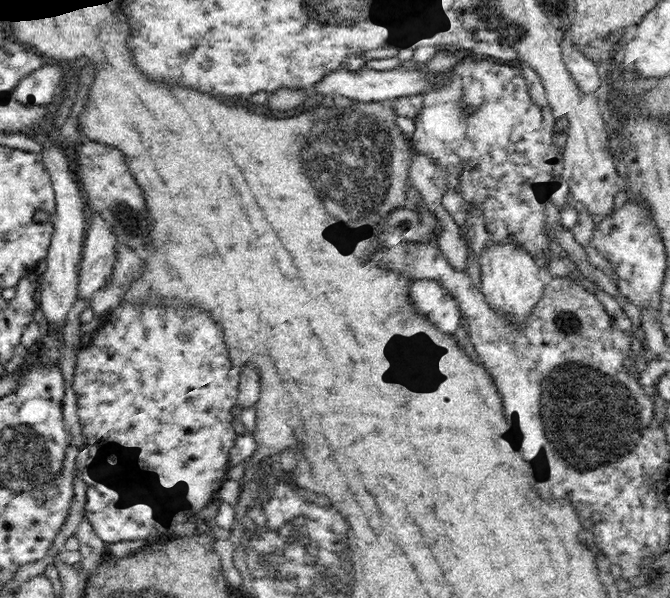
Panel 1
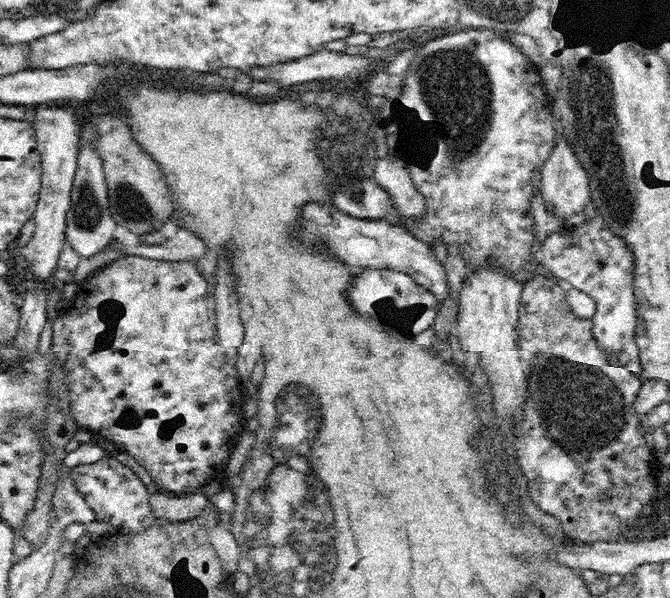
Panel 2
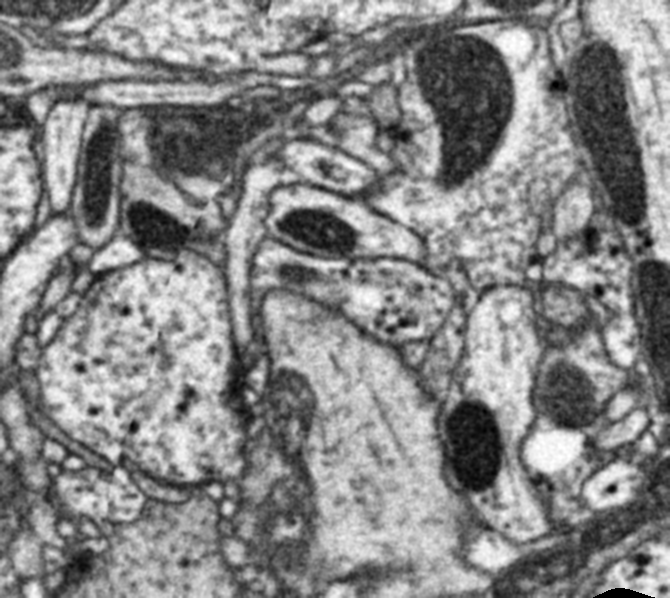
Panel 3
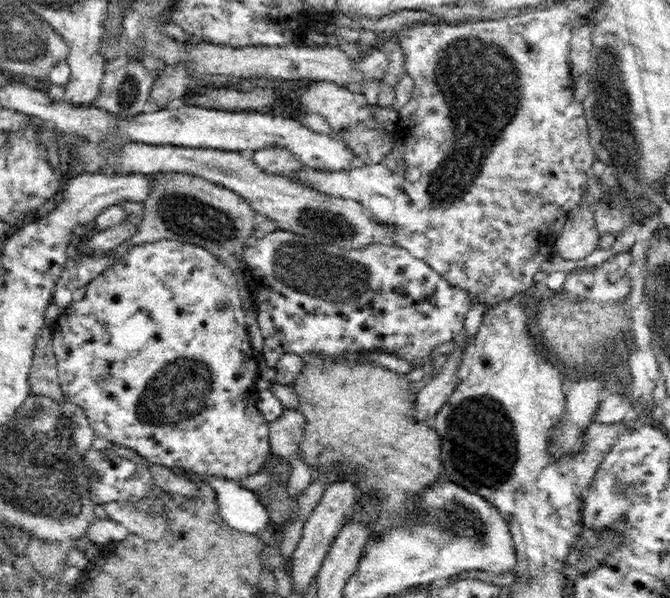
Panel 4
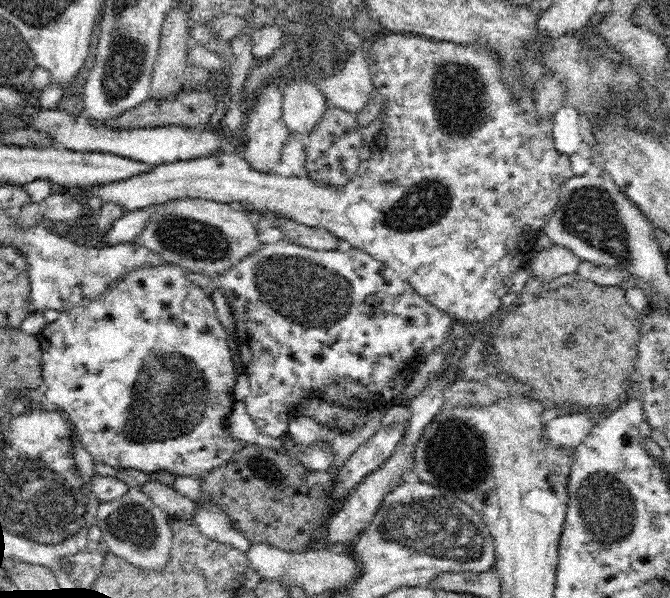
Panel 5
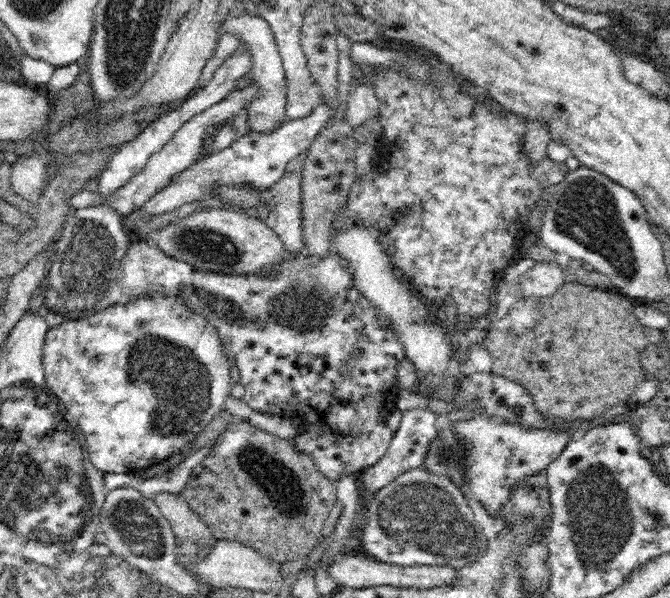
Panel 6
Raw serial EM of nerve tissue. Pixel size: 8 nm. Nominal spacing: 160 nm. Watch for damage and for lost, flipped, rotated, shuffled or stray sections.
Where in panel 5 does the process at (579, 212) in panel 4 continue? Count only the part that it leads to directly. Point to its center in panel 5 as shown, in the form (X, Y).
(557, 261)

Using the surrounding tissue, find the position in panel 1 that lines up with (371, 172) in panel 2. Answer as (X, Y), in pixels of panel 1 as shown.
(380, 194)

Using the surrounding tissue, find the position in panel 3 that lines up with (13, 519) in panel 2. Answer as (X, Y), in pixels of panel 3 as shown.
(1, 526)

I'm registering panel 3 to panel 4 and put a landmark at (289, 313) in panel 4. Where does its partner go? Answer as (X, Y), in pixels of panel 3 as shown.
(275, 318)

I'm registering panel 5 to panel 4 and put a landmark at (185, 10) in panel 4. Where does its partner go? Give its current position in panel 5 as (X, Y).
(169, 23)

